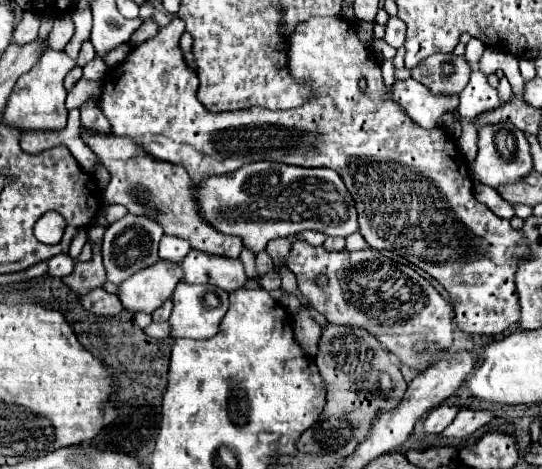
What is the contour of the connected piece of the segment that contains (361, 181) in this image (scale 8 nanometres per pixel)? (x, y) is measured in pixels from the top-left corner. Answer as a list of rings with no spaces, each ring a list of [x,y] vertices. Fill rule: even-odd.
[[[174,17],[166,27],[160,27],[156,37],[136,45],[128,57],[112,69],[112,75],[104,81],[102,87],[102,99],[100,99],[100,107],[102,113],[106,115],[106,119],[110,121],[112,135],[118,137],[128,137],[132,139],[138,147],[142,147],[150,157],[158,159],[158,161],[166,161],[166,163],[174,163],[180,165],[188,171],[190,179],[198,185],[200,181],[214,177],[214,175],[226,175],[226,173],[234,173],[236,169],[240,169],[242,165],[254,163],[254,161],[276,161],[276,163],[286,163],[286,165],[300,165],[300,167],[328,167],[334,169],[336,173],[340,173],[340,177],[344,179],[348,191],[354,197],[356,209],[358,209],[358,223],[360,223],[360,233],[362,237],[368,241],[368,245],[372,249],[388,249],[394,251],[398,255],[402,255],[404,259],[408,259],[410,263],[418,265],[420,269],[424,269],[428,275],[432,275],[438,283],[442,283],[442,287],[448,291],[452,305],[454,305],[454,317],[456,317],[456,325],[464,331],[464,333],[478,333],[478,335],[496,335],[496,333],[504,333],[510,329],[512,323],[518,321],[518,295],[516,295],[516,287],[514,287],[514,273],[516,273],[516,257],[518,257],[518,247],[516,243],[522,241],[522,235],[510,227],[510,223],[506,219],[496,217],[484,203],[476,201],[474,193],[472,193],[472,179],[468,175],[468,165],[462,159],[456,141],[446,133],[444,127],[436,125],[434,129],[424,129],[418,123],[414,123],[410,119],[408,113],[404,113],[404,109],[394,101],[394,97],[390,95],[390,87],[384,85],[382,79],[382,71],[376,65],[376,59],[372,55],[372,51],[360,41],[360,37],[356,35],[356,29],[350,21],[342,19],[342,17],[310,17],[308,21],[304,21],[294,35],[288,39],[290,47],[288,47],[288,65],[290,71],[294,73],[294,77],[306,77],[312,81],[312,85],[316,85],[316,97],[310,99],[306,105],[290,109],[290,111],[268,111],[262,107],[250,107],[246,111],[232,111],[232,113],[208,113],[204,109],[204,105],[196,99],[196,89],[198,89],[198,77],[192,69],[188,69],[188,65],[184,63],[182,51],[178,47],[178,41],[184,33],[184,23],[180,21],[180,17]],[[366,77],[368,87],[366,91],[360,91],[358,87],[358,79]]]

